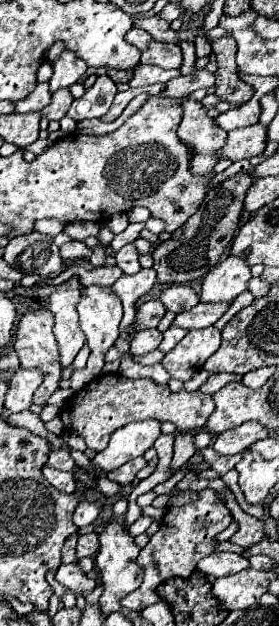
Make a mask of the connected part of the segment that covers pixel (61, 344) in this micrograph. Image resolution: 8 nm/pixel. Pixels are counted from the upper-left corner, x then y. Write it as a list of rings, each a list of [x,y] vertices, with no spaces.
[[[72,277],[58,285],[54,293],[50,295],[50,311],[56,317],[54,323],[54,335],[58,341],[58,351],[60,351],[60,361],[62,367],[72,365],[76,353],[84,345],[82,329],[78,329],[78,313],[76,313],[76,303],[80,299],[80,281],[78,277]]]

